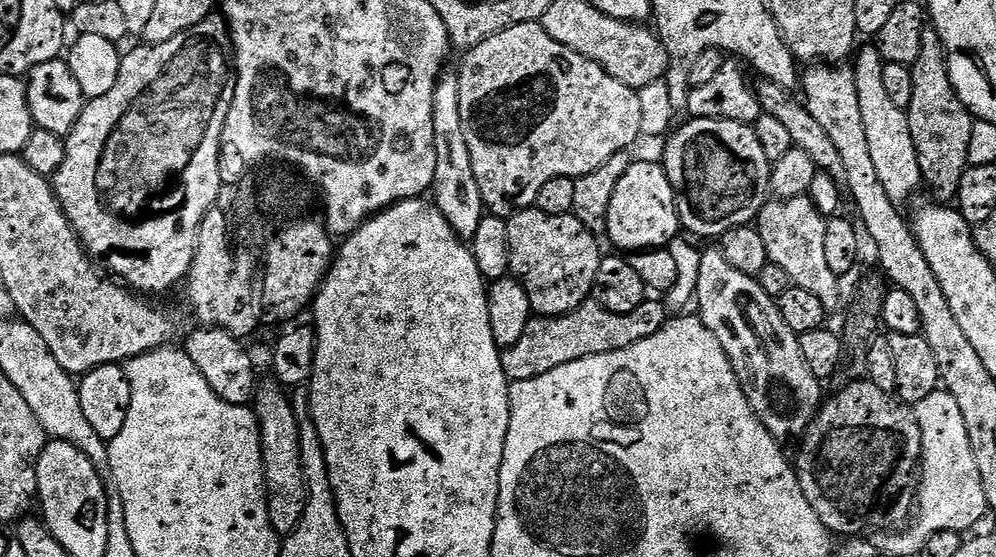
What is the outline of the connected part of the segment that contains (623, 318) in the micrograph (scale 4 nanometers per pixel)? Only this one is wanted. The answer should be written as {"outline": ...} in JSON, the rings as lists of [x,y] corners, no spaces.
{"outline":[[[589,298],[573,312],[561,316],[533,315],[522,338],[518,338],[514,346],[503,349],[500,357],[502,370],[509,381],[525,380],[538,374],[550,374],[550,370],[578,362],[578,358],[626,350],[626,346],[642,342],[642,338],[650,338],[650,334],[658,334],[658,330],[662,330],[662,326],[670,319],[667,307],[661,301],[659,304],[652,299],[656,298],[646,298],[642,306],[638,306],[638,310],[630,310],[630,314],[614,314],[597,304],[595,299]]]}

